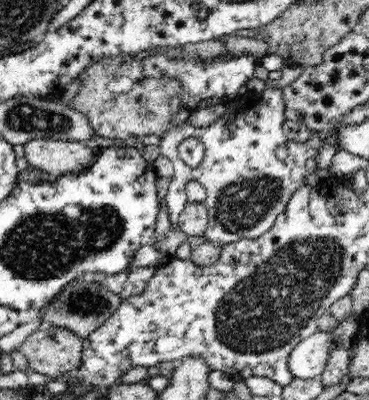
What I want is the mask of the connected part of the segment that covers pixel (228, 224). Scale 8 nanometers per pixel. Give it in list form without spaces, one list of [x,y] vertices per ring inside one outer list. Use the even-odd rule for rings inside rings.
[[[263,85],[263,88],[260,90],[252,88],[248,91],[245,95],[239,97],[237,102],[233,104],[233,108],[230,108],[217,122],[213,122],[211,126],[208,128],[197,128],[193,126],[193,124],[183,121],[178,126],[175,126],[172,130],[169,130],[163,137],[160,138],[159,142],[159,148],[160,148],[160,154],[163,156],[167,156],[169,160],[173,163],[173,170],[174,174],[170,177],[169,185],[168,185],[168,192],[167,192],[167,200],[166,200],[166,206],[167,206],[167,217],[169,217],[169,221],[171,221],[171,227],[173,229],[178,228],[178,220],[179,215],[184,210],[185,206],[185,184],[189,182],[189,180],[196,180],[197,182],[200,182],[205,188],[206,188],[206,206],[208,209],[208,224],[207,228],[205,230],[205,234],[203,236],[207,240],[206,242],[217,244],[217,246],[221,247],[223,245],[241,240],[241,239],[256,239],[259,238],[259,236],[265,234],[272,226],[275,224],[275,221],[277,220],[277,217],[286,209],[286,206],[289,203],[289,200],[291,200],[291,196],[295,195],[296,190],[299,190],[302,186],[306,185],[305,180],[308,176],[311,176],[311,174],[315,174],[318,169],[323,169],[318,166],[318,156],[320,155],[320,148],[321,143],[313,144],[313,140],[309,139],[308,141],[305,141],[304,143],[299,143],[297,141],[291,141],[289,138],[287,138],[287,134],[283,131],[283,126],[287,122],[286,118],[286,101],[285,97],[283,97],[283,88],[273,88],[270,86]],[[186,138],[199,138],[201,142],[204,144],[205,147],[205,156],[201,164],[199,164],[198,168],[191,168],[189,165],[187,165],[178,155],[177,148],[179,148],[179,144],[183,142]]]

